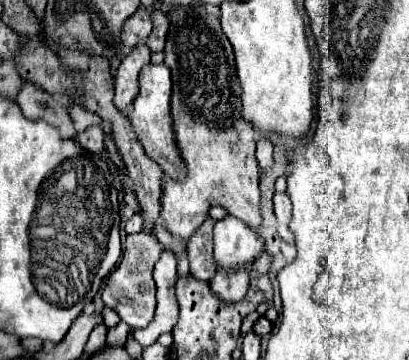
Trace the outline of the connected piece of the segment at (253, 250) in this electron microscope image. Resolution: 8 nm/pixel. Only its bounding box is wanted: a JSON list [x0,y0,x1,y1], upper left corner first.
[213,215,263,269]

